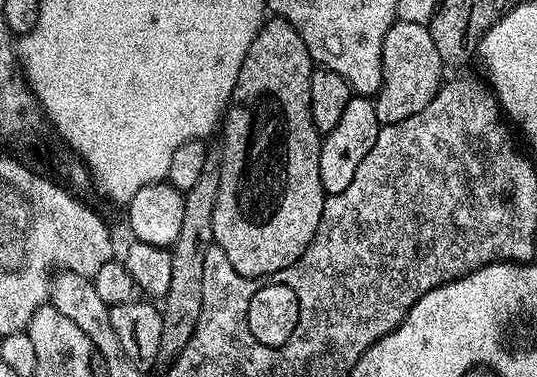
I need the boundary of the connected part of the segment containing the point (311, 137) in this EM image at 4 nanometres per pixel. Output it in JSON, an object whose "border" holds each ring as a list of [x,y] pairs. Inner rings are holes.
{"border":[[[269,17],[261,26],[258,36],[254,36],[254,44],[250,44],[250,52],[246,52],[246,60],[242,60],[242,68],[238,72],[236,87],[232,90],[232,97],[226,107],[226,113],[223,115],[224,150],[222,149],[220,154],[220,183],[218,184],[218,202],[214,204],[214,236],[212,241],[222,248],[222,252],[226,252],[226,260],[231,273],[241,278],[264,280],[290,268],[304,255],[306,248],[314,240],[314,234],[318,232],[326,195],[322,188],[322,176],[318,176],[322,135],[314,124],[314,116],[310,116],[310,76],[313,69],[314,63],[306,44],[302,44],[302,36],[298,36],[298,32],[286,19]]]}

